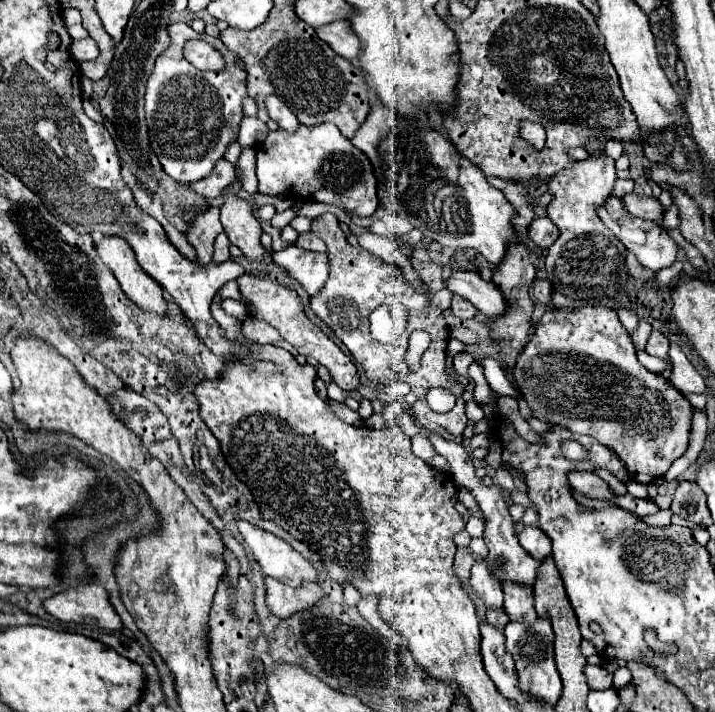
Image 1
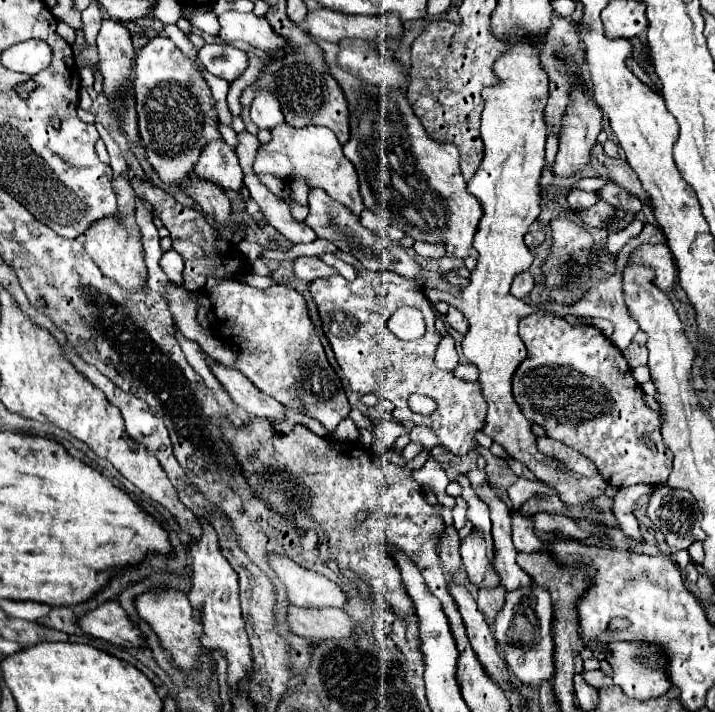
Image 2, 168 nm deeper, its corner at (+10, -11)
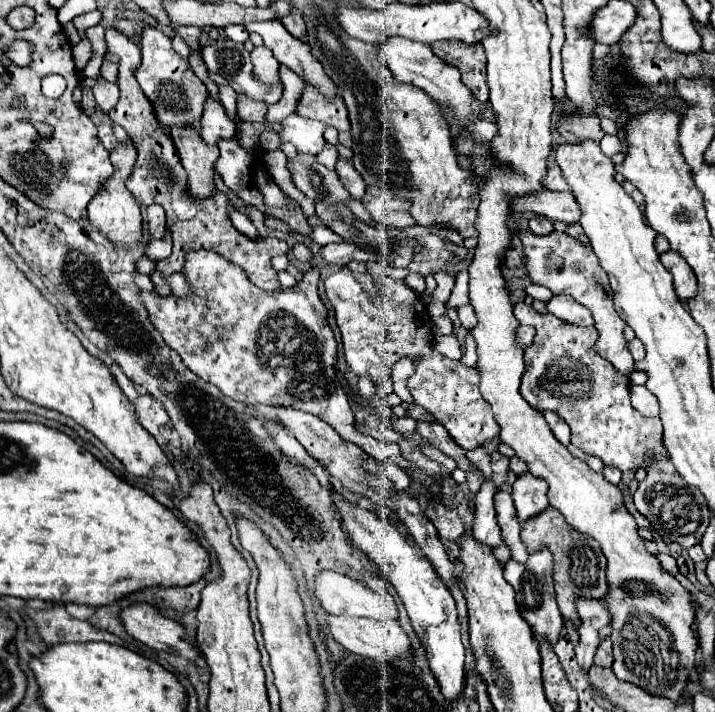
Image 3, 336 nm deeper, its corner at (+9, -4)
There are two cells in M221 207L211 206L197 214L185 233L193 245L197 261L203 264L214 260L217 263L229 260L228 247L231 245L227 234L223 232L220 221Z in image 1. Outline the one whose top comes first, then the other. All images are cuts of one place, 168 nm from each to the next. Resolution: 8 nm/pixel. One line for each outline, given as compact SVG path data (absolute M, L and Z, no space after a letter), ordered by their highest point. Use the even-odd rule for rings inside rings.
M211 206L202 213L198 212L190 229L185 233L187 240L196 251L197 261L200 263L207 264L212 260L216 236L223 232L220 209L221 207Z
M225 232L219 233L215 240L215 250L212 256L212 260L217 263L229 260L228 247L230 246L230 241Z

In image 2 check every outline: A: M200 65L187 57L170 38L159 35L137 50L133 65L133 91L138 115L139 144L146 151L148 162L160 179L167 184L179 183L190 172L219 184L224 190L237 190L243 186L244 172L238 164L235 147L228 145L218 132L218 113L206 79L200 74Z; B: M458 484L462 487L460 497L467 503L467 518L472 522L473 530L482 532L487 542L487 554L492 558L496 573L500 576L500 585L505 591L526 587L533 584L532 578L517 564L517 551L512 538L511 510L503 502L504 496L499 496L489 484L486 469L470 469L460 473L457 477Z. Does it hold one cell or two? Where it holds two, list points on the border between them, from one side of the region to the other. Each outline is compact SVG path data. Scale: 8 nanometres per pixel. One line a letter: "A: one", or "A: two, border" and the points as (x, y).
A: two, border (220, 137), (212, 139), (203, 146), (195, 161), (193, 171)
B: two, border (465, 473), (471, 490), (488, 508), (493, 548), (492, 558)

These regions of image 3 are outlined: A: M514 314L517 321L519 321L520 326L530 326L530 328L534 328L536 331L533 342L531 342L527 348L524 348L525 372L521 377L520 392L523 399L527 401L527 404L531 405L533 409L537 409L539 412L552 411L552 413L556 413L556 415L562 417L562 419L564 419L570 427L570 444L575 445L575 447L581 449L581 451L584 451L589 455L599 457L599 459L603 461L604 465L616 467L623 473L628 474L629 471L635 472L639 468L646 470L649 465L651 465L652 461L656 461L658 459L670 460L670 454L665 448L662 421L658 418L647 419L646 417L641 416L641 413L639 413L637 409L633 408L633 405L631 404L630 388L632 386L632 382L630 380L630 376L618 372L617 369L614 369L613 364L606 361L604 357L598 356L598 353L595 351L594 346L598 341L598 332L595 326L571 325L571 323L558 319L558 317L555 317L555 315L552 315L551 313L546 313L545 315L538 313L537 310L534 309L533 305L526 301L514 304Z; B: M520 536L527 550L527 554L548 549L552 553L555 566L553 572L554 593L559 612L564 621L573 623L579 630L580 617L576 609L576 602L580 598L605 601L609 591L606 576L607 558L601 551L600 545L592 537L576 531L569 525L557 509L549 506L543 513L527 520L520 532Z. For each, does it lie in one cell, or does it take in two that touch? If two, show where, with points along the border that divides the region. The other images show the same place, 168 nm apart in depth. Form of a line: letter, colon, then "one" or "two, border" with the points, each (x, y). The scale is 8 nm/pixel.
A: one
B: one

